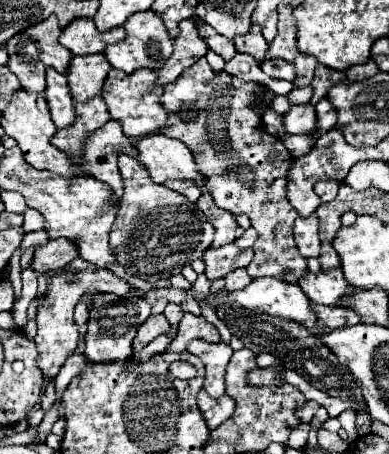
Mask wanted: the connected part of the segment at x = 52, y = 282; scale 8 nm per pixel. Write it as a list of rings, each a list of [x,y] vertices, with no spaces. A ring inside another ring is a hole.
[[[101,269],[101,277],[93,277],[91,271],[53,271],[47,275],[47,291],[37,297],[37,337],[35,343],[39,347],[39,369],[43,371],[45,379],[53,381],[59,373],[59,367],[65,359],[75,351],[79,339],[79,327],[73,319],[73,309],[81,295],[91,291],[127,295],[131,291],[131,283],[117,277],[109,269]]]

